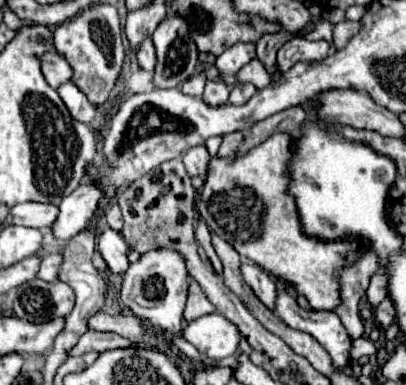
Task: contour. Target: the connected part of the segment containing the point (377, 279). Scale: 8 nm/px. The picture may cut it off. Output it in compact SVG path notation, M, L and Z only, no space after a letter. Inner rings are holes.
M379 270L377 274L373 274L371 284L367 288L367 304L375 308L383 302L385 296L387 296L387 276L385 270Z

